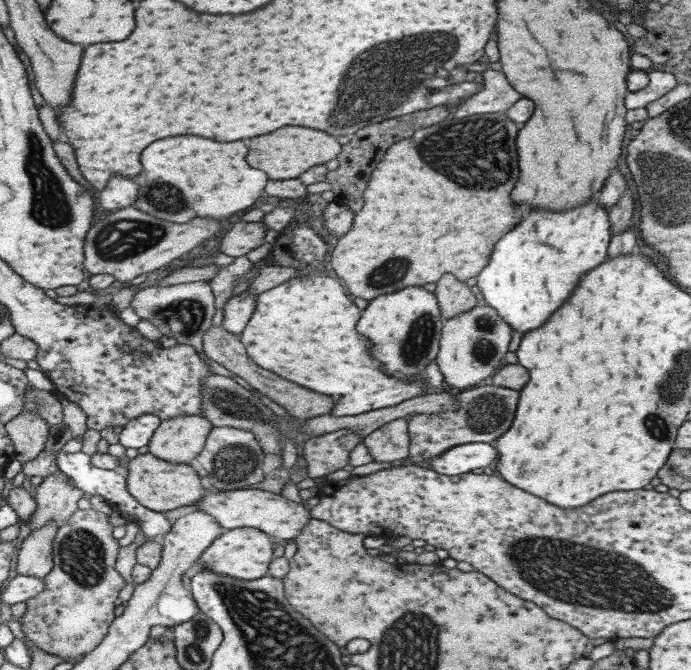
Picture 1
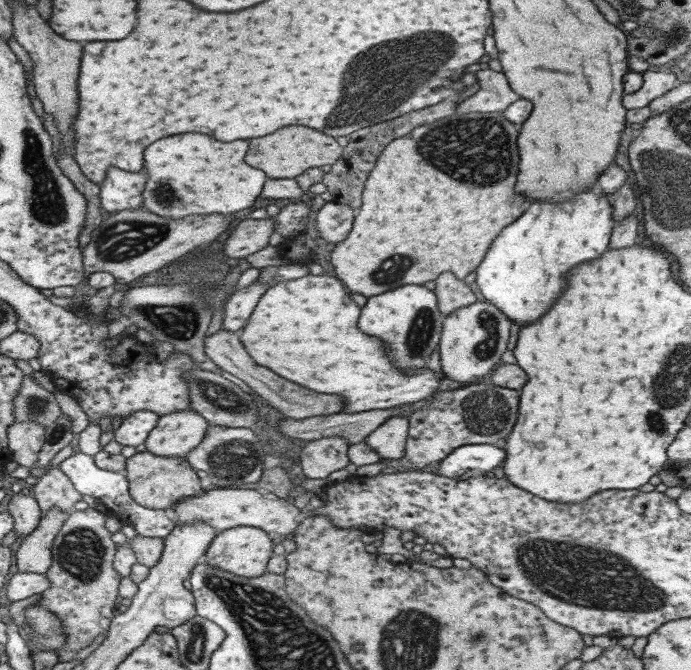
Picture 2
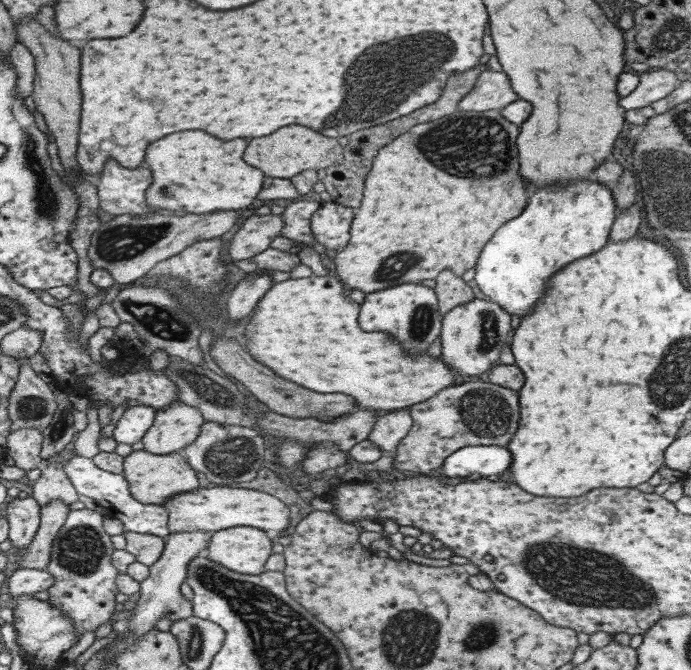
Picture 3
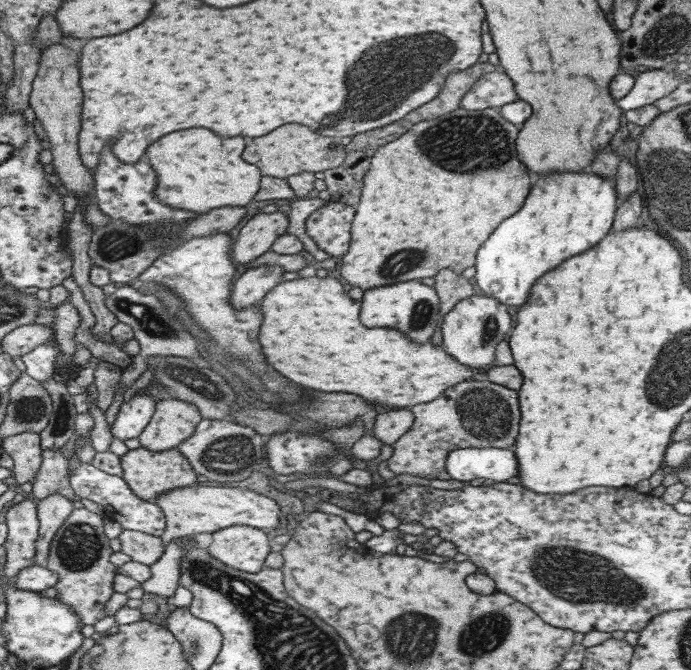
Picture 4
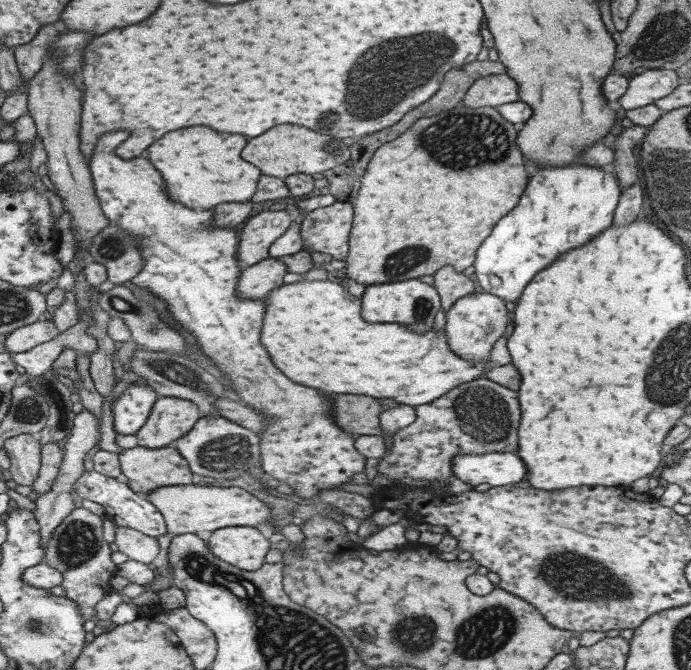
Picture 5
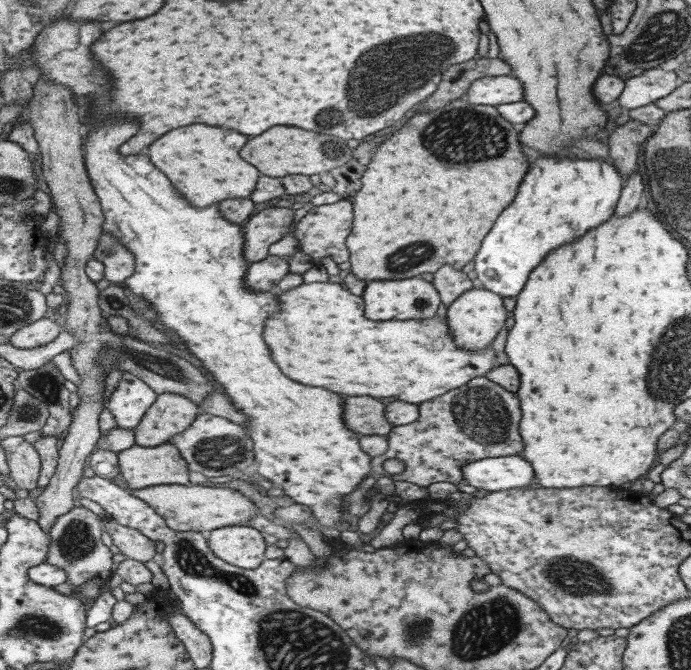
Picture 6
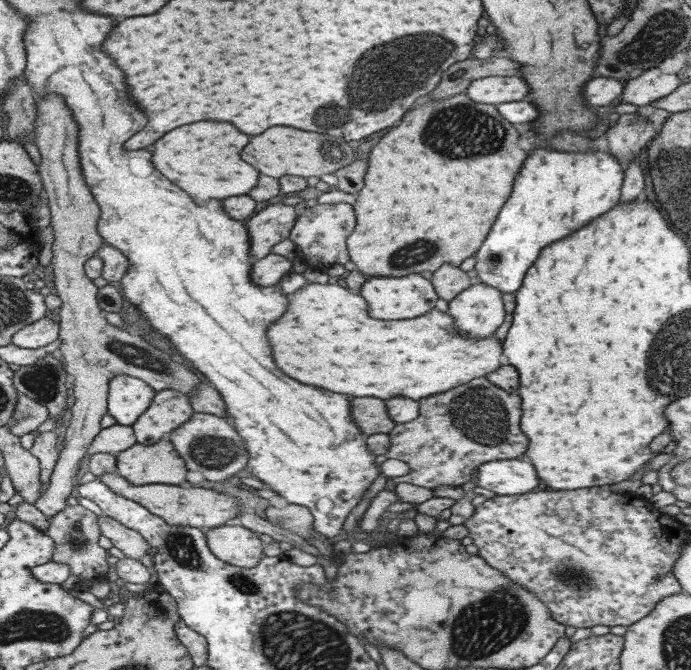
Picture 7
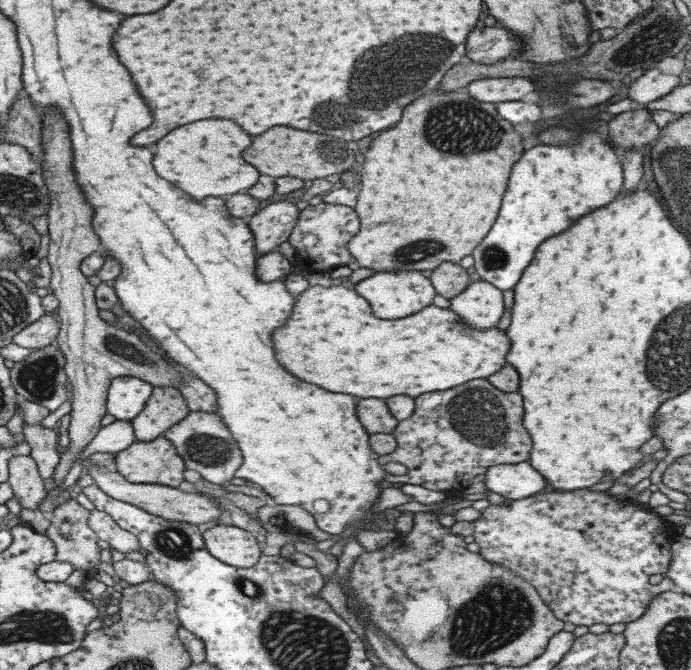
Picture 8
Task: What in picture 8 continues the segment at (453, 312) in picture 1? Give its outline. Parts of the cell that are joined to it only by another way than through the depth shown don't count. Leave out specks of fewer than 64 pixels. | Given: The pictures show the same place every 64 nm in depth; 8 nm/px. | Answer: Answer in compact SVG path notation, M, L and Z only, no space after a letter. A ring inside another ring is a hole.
M446 261L433 270L429 279L437 294L450 300L466 290L474 278L461 265Z

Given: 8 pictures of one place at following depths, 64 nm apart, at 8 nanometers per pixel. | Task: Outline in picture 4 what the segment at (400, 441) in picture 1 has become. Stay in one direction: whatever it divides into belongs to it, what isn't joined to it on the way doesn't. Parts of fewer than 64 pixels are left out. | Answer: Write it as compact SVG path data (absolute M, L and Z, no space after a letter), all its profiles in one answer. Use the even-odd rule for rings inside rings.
M410 408L392 409L376 417L374 430L371 434L378 438L382 444L393 446L402 434L408 432L408 428L412 426L413 422L414 414Z

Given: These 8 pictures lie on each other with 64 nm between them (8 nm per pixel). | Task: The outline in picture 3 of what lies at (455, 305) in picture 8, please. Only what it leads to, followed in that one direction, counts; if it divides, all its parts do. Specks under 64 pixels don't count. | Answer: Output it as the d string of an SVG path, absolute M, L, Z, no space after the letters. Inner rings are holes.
M474 298L443 315L441 326L442 360L460 378L480 376L497 365L500 352L513 335L511 314L492 300Z

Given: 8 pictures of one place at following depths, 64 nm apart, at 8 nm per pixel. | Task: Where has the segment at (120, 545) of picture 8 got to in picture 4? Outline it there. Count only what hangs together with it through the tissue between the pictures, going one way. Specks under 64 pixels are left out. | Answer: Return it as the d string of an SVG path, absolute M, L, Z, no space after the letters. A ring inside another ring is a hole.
M124 529L118 539L120 539L120 550L123 553L146 566L154 564L164 552L165 543L161 537L154 535Z

